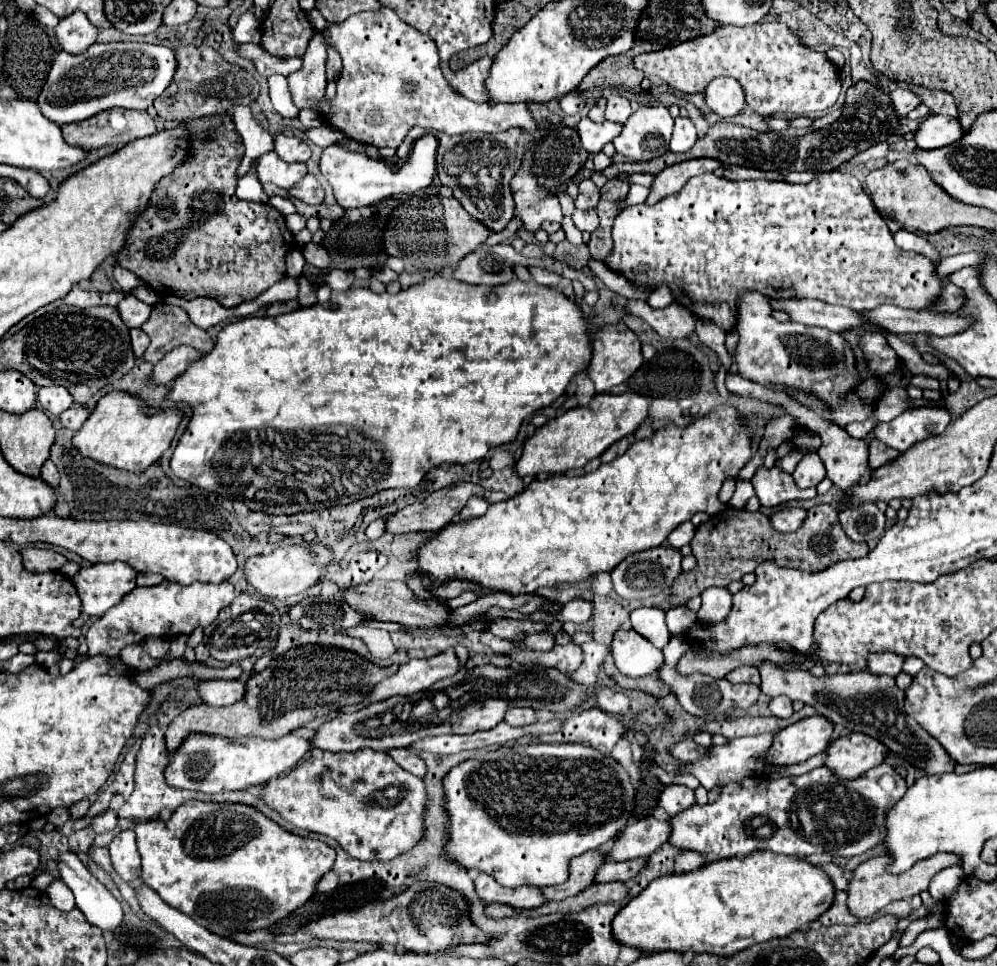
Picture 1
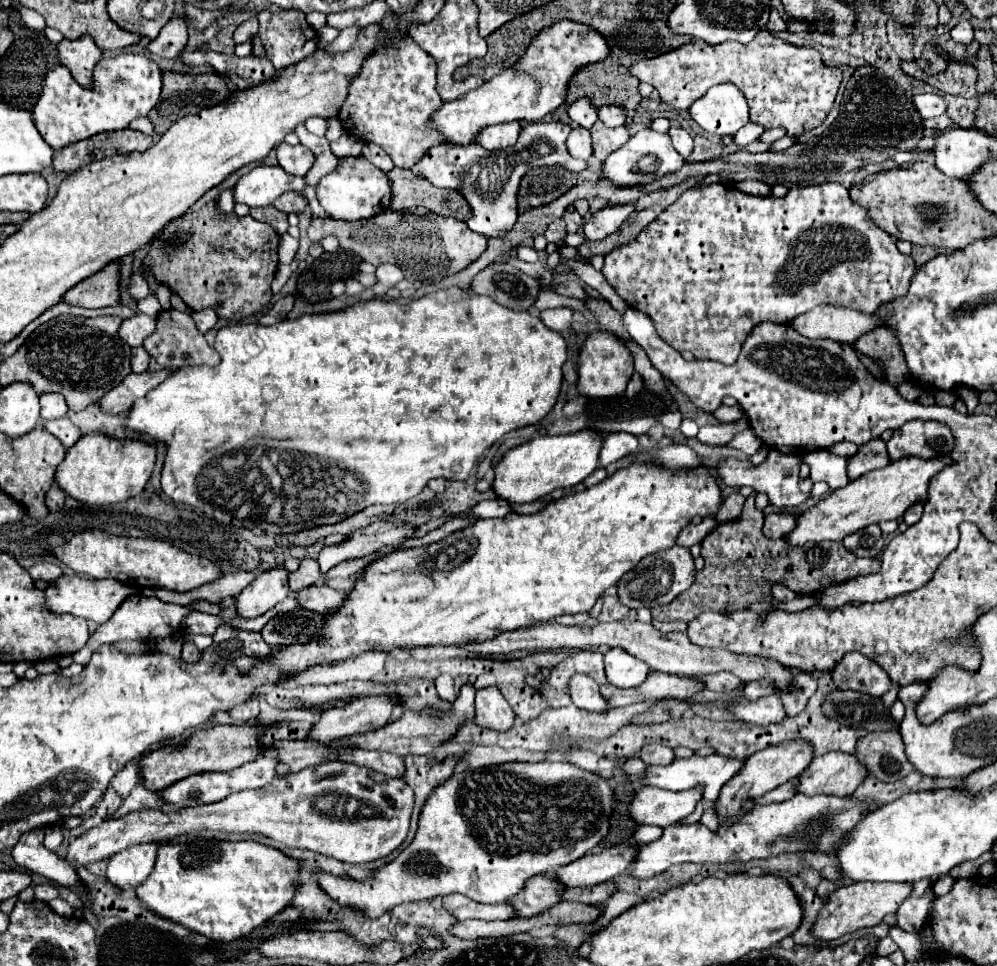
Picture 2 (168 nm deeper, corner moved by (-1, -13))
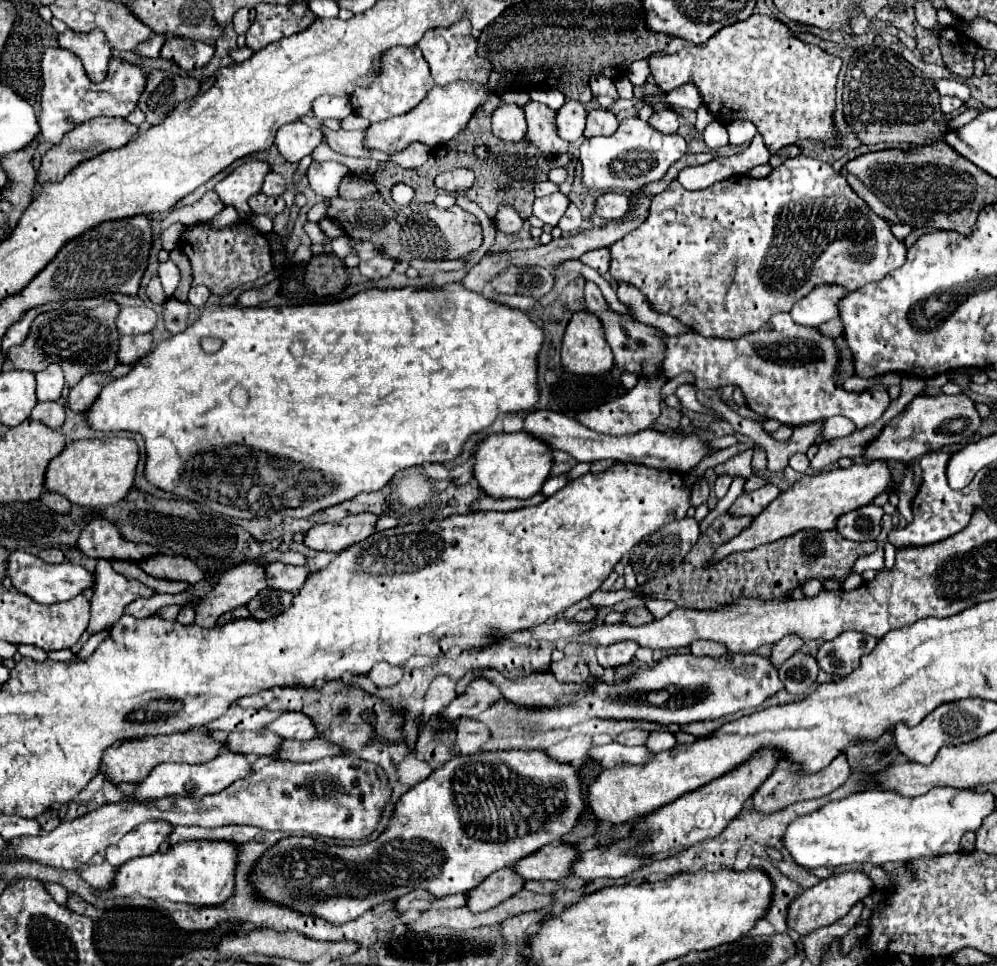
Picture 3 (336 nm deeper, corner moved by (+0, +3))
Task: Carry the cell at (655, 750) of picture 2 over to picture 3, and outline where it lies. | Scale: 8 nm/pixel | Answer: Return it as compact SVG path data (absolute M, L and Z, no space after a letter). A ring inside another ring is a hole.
M627 730L627 732L619 734L615 738L615 742L627 744L627 746L637 746L637 744L645 744L647 738L649 738L649 732L647 730Z

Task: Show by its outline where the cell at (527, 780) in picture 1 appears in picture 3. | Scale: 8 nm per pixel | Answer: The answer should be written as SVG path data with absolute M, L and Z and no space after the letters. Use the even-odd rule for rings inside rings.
M501 750L455 756L401 796L391 826L377 840L361 846L335 846L309 836L291 836L265 852L251 878L259 894L297 908L297 912L313 912L331 924L343 924L383 904L383 900L401 898L415 888L425 888L435 892L435 896L469 892L493 872L561 840L575 828L585 810L581 772L571 764L553 760L543 750Z

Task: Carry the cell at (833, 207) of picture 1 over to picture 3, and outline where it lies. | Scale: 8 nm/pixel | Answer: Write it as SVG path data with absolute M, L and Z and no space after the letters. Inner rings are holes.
M797 156L797 158L785 160L767 178L751 178L747 174L739 174L739 176L731 176L727 180L721 180L721 182L717 182L705 190L697 190L697 192L689 192L677 180L671 180L671 184L661 194L653 196L647 220L635 232L617 240L609 250L611 250L609 274L615 280L623 280L623 282L639 288L655 312L669 314L669 316L677 318L679 322L683 322L687 328L691 328L693 332L697 332L701 336L723 338L723 340L735 340L747 332L759 330L771 318L771 314L789 312L793 308L793 304L797 300L801 300L803 296L807 296L815 286L839 284L839 286L845 286L849 292L853 292L853 290L863 288L869 282L879 282L895 268L901 268L905 264L905 256L907 256L907 248L905 248L903 240L893 236L891 224L887 220L879 218L875 212L871 212L871 208L867 208L867 204L851 190L847 180L837 170L833 170L831 164L817 160L817 158L809 158L809 156Z

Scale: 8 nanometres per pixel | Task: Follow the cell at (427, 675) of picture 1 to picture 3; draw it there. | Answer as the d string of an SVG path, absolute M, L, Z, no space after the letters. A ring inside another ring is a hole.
M287 712L275 722L271 722L267 728L279 732L279 736L283 738L295 738L295 740L321 738L321 730L317 728L317 724L311 720L311 716L303 712Z

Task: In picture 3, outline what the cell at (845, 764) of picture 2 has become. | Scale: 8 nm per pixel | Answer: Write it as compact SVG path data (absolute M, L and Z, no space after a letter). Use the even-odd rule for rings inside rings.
M843 752L823 770L819 772L813 772L813 774L807 774L799 768L799 764L779 764L775 768L775 772L767 778L767 782L763 782L763 786L757 788L755 796L753 796L753 806L763 812L763 814L769 814L769 812L775 812L779 808L785 808L787 804L793 804L793 802L799 802L799 800L811 800L811 798L821 798L821 796L827 796L831 794L833 790L837 790L847 778L851 776L851 766L847 764L847 758L843 756Z

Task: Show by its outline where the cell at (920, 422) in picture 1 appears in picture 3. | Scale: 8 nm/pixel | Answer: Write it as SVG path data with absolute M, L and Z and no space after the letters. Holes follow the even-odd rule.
M937 394L937 396L917 396L913 398L907 408L895 416L879 434L879 438L869 444L865 458L869 460L899 460L911 462L915 458L925 456L927 452L935 452L943 446L953 444L967 444L971 436L981 426L981 418L975 410L975 404L965 394Z

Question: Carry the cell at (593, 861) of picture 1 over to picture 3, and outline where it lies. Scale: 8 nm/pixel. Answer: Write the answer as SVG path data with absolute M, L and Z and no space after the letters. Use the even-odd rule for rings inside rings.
M513 866L501 868L499 872L491 874L479 888L469 892L467 906L471 906L471 912L485 912L515 896L519 890L523 890L523 886L525 878L519 876Z

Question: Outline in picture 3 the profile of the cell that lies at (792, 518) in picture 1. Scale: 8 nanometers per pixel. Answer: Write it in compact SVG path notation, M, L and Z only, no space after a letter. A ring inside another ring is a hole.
M771 484L755 490L755 492L743 492L735 500L735 504L729 508L729 514L733 514L733 516L743 516L743 514L759 516L779 494L781 494L781 490Z

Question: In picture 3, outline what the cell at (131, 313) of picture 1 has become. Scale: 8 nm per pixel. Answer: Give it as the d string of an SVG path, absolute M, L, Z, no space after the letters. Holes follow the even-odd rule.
M149 306L139 308L121 308L117 316L119 334L145 334L155 328L157 312Z

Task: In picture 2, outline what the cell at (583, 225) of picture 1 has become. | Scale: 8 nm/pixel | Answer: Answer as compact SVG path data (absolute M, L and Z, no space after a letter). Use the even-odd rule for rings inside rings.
M608 204L602 210L594 212L592 218L584 224L584 234L588 240L604 240L608 234L616 232L622 222L634 212L634 204L626 206L614 206Z

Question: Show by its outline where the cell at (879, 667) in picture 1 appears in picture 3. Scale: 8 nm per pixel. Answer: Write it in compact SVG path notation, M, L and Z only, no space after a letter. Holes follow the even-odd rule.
M843 632L843 636L831 640L831 644L821 644L815 658L823 672L845 678L861 666L861 656L875 644L875 636L867 636L861 632Z

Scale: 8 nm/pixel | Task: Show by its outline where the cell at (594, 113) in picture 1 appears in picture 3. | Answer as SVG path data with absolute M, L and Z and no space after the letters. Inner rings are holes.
M597 108L587 112L587 128L585 128L585 138L595 138L595 136L609 136L619 128L619 120L611 110Z

